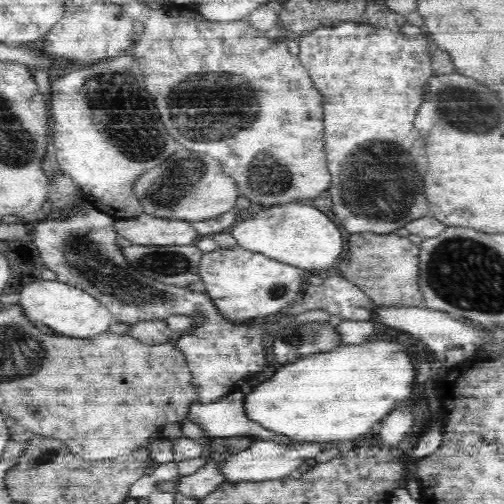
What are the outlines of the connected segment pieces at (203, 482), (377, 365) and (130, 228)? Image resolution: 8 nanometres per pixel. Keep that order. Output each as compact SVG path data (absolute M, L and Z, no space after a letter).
M216 462L206 463L193 474L179 476L176 485L178 494L195 499L206 498L212 490L216 490L222 483L220 473L216 473Z
M365 340L364 343L342 343L332 350L314 353L310 356L303 356L296 358L295 361L288 362L286 364L281 364L273 369L269 373L269 378L266 379L262 384L255 386L251 392L246 394L244 398L244 407L245 413L254 421L264 425L270 430L275 430L276 432L282 432L286 436L290 436L296 440L308 441L308 442L331 442L334 440L340 441L353 441L356 438L367 434L370 432L372 426L375 422L379 422L387 414L390 414L390 411L393 411L396 408L398 402L403 402L405 400L410 400L412 394L414 394L414 384L416 384L416 367L418 362L416 362L415 356L412 356L404 344L400 342L394 342L394 340Z
M144 212L137 214L136 218L113 220L112 228L116 228L116 234L134 244L162 246L192 244L198 234L189 221L152 218Z

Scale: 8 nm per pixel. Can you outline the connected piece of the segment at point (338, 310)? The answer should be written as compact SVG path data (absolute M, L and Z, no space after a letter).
M340 274L323 279L318 286L305 282L303 294L290 307L294 316L311 309L323 309L331 315L339 315L342 320L373 320L369 310L365 310L373 301L356 283Z

